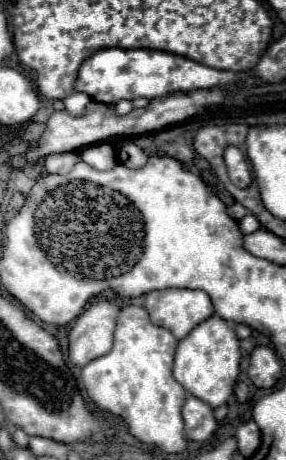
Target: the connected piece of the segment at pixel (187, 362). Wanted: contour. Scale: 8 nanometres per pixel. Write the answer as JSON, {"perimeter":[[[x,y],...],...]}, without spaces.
{"perimeter":[[[213,315],[179,341],[173,363],[173,377],[185,387],[187,393],[195,395],[211,407],[219,407],[225,405],[233,393],[239,375],[239,359],[239,339],[233,331],[233,323]]]}

